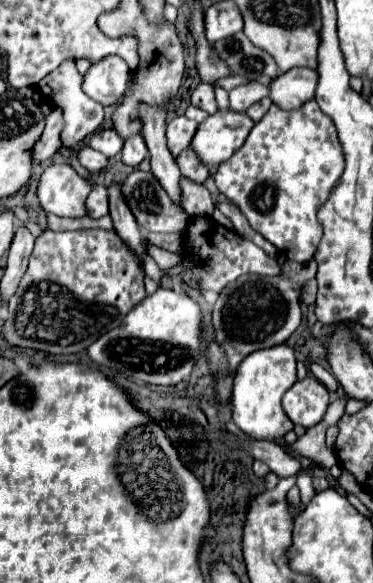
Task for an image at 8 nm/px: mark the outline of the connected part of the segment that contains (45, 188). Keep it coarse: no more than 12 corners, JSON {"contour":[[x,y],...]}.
{"contour":[[65,162],[45,168],[37,200],[57,216],[85,216],[93,182]]}

